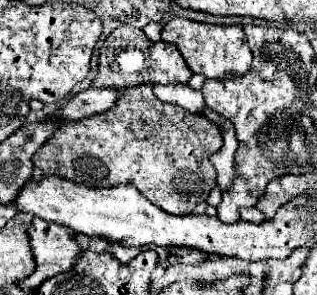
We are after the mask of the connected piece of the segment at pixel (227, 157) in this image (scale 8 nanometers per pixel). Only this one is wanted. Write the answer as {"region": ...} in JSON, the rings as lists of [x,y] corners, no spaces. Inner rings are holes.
{"region":[[[205,107],[202,114],[210,120],[215,120],[215,123],[220,127],[222,131],[222,149],[210,157],[214,169],[218,171],[218,185],[222,191],[228,189],[228,185],[232,183],[234,179],[234,153],[236,153],[236,147],[238,147],[238,141],[236,141],[236,135],[234,135],[234,127],[232,123],[222,116],[216,114],[208,107]]]}

